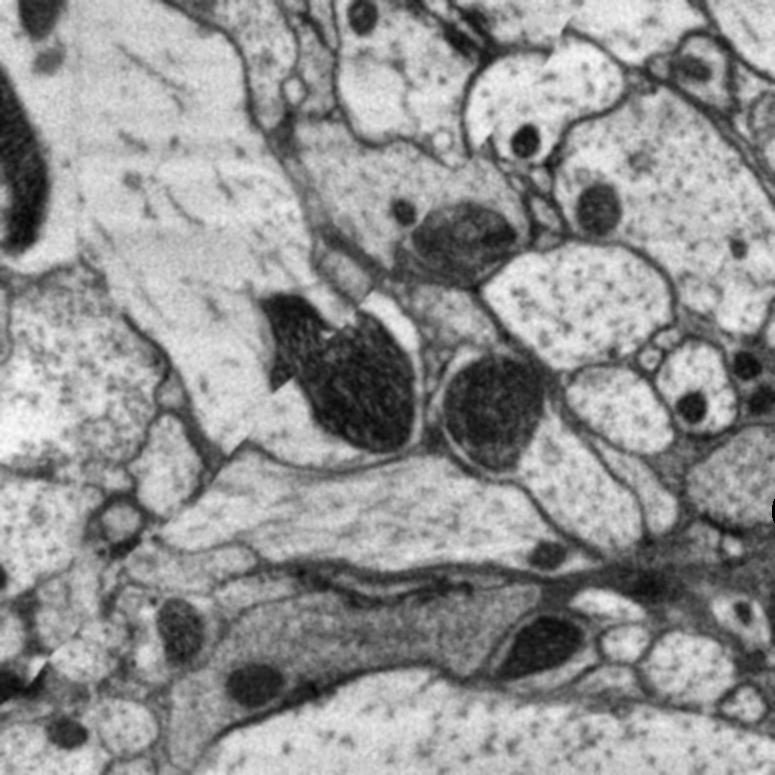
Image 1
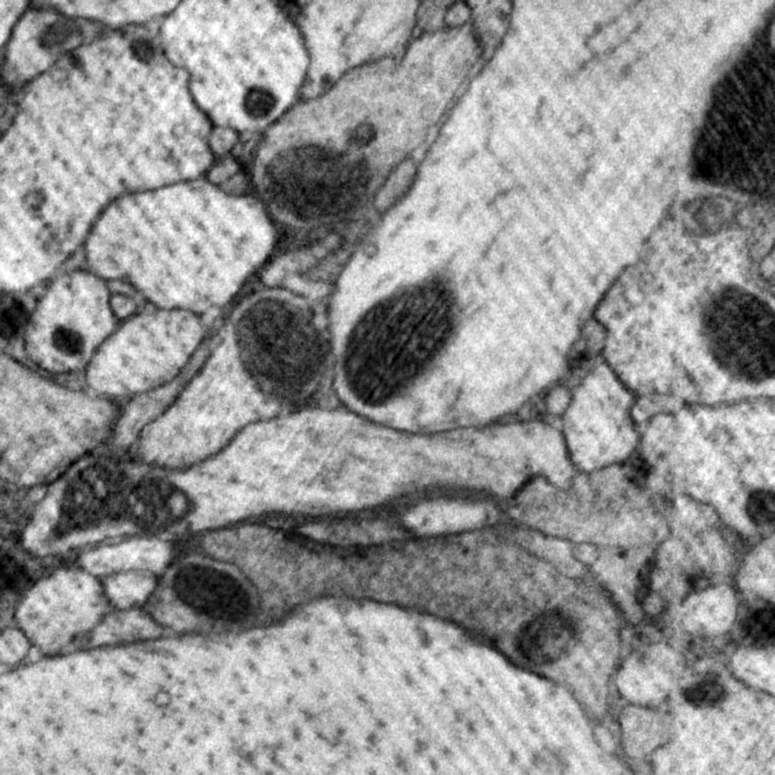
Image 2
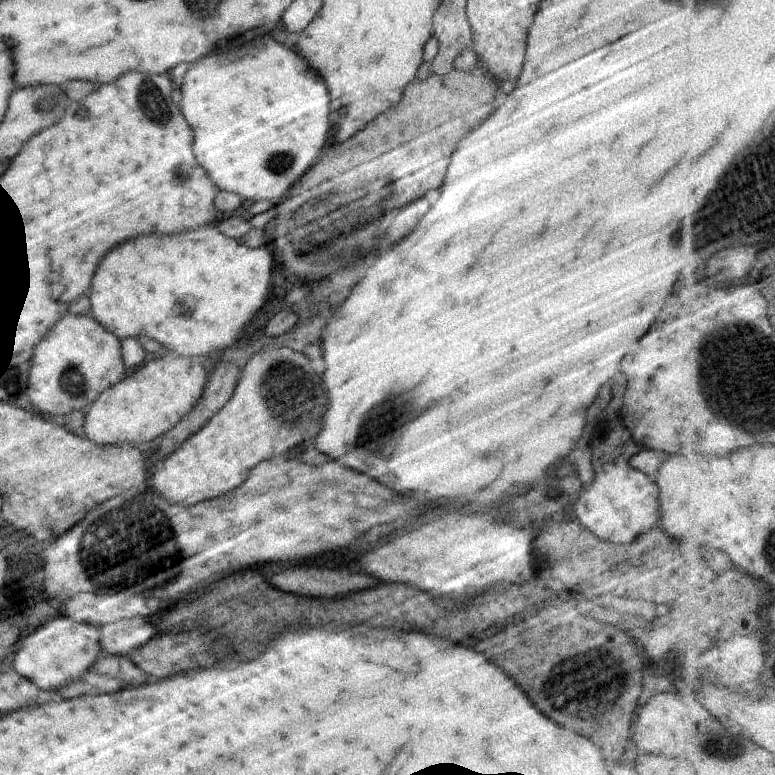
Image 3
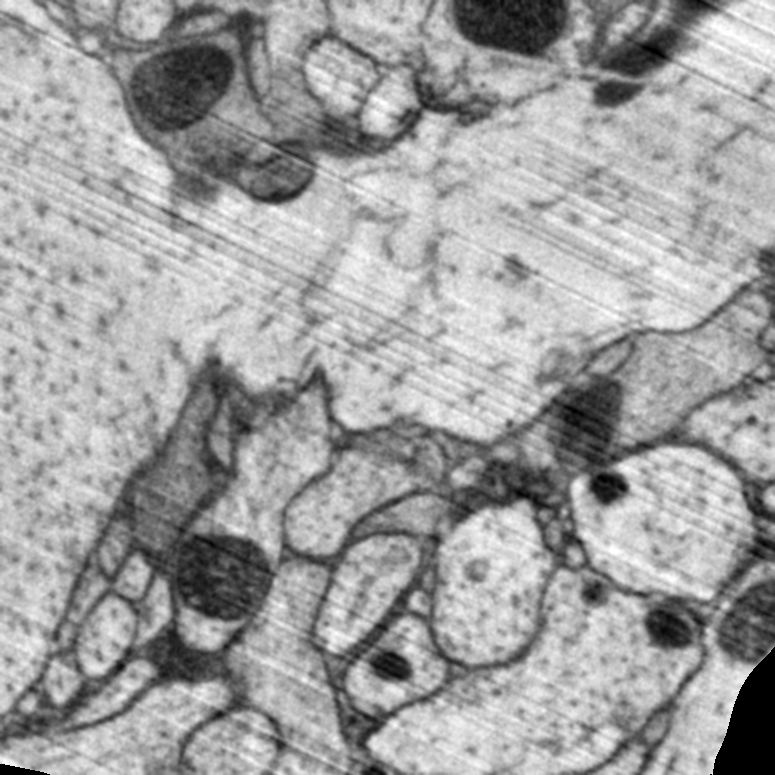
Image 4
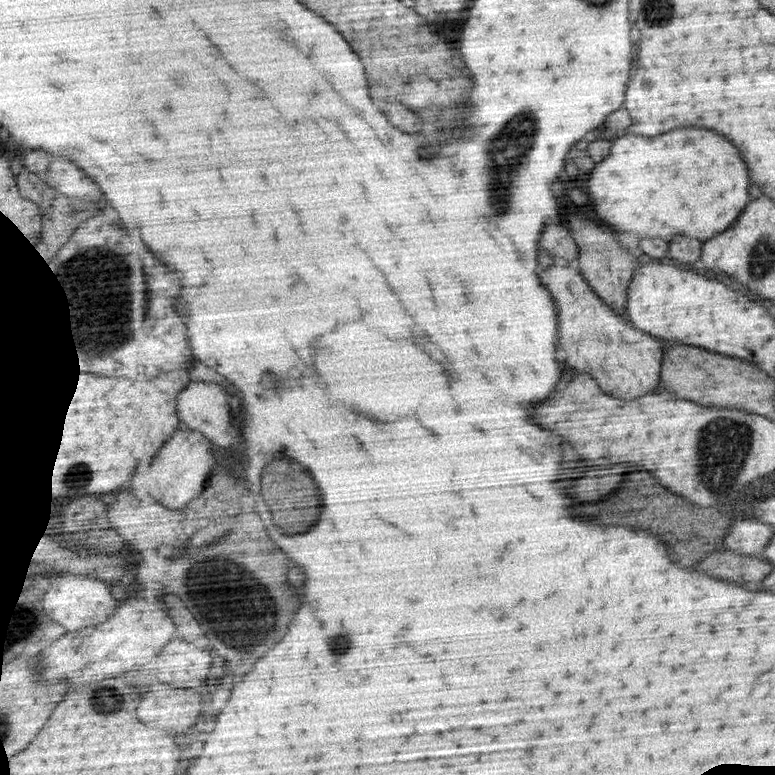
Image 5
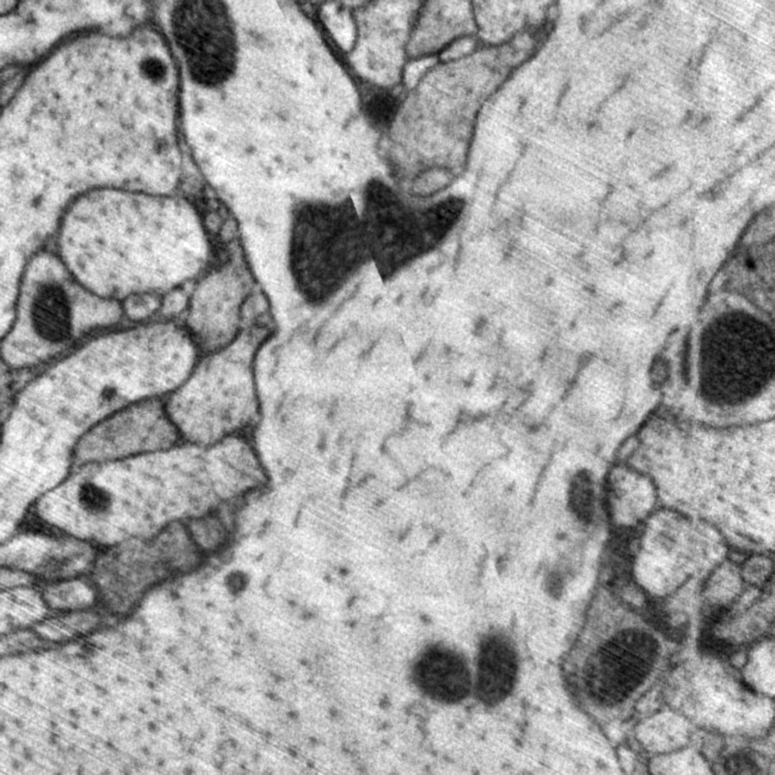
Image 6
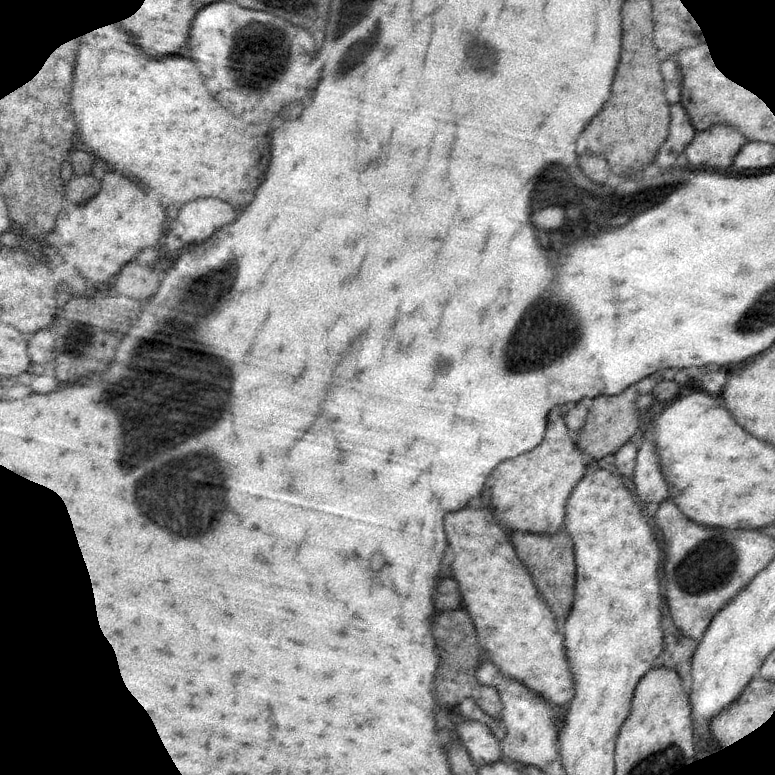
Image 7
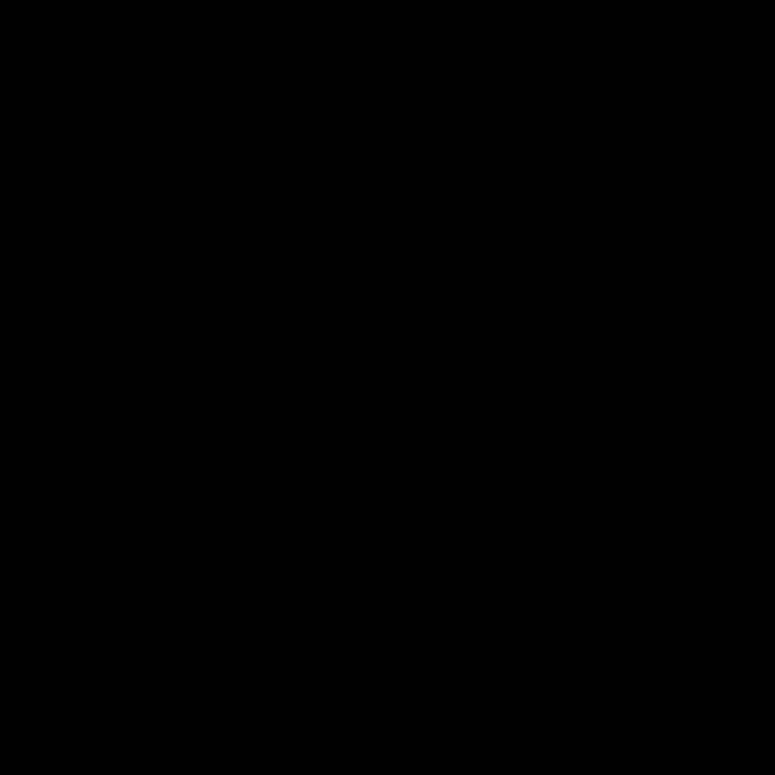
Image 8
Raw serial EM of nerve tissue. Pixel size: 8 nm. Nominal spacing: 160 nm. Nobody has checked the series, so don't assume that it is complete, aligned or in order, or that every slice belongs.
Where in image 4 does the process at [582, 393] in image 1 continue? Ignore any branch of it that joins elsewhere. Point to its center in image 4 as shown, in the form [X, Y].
[367, 579]

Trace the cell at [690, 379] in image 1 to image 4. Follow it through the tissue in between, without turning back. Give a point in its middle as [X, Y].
[402, 667]

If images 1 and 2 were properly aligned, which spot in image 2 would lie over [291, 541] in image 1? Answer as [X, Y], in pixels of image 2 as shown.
[479, 496]

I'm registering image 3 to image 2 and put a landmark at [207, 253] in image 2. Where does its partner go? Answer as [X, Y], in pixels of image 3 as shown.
[218, 309]

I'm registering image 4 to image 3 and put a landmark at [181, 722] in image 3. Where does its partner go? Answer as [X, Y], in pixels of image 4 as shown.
[56, 486]

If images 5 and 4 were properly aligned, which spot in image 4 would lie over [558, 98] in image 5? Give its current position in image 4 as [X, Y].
[611, 512]

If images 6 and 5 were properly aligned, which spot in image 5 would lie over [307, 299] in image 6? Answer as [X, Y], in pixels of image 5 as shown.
[512, 239]

